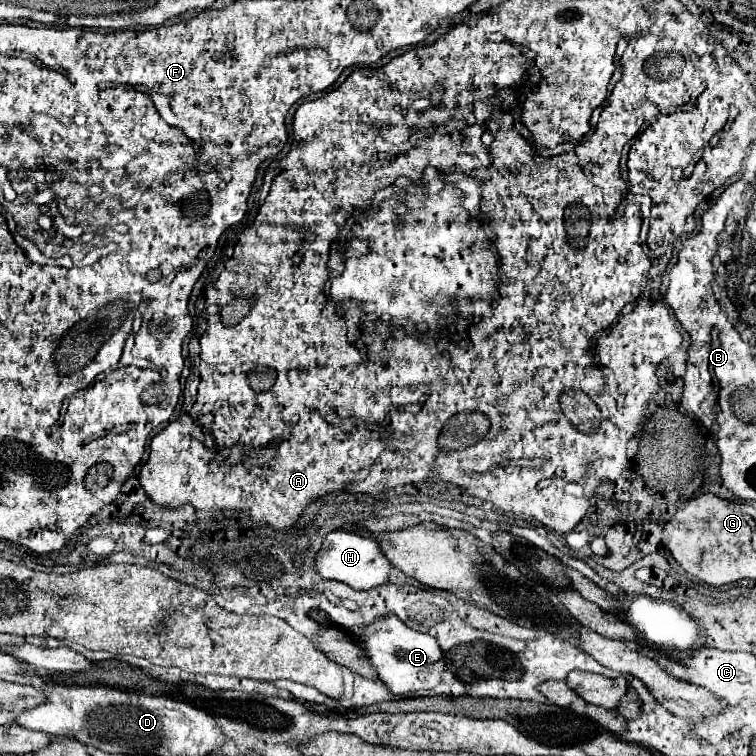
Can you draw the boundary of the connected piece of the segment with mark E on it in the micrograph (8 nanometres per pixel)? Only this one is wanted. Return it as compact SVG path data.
M387 615L369 625L361 635L361 647L379 671L379 679L395 695L411 695L419 689L435 689L441 683L441 673L447 669L445 653L437 641L425 633L409 629L395 615Z

